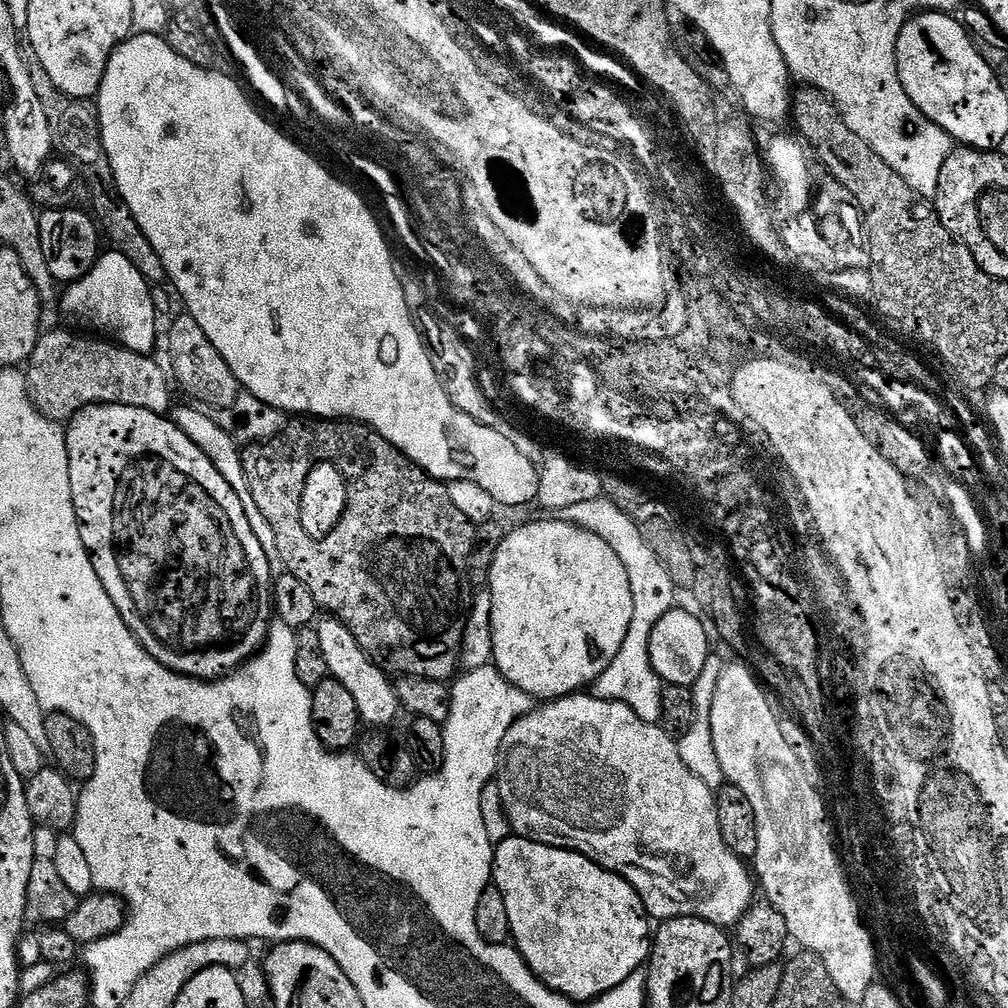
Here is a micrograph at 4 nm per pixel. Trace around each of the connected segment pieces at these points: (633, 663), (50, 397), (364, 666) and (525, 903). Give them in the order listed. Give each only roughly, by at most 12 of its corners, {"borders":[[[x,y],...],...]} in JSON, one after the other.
{"borders":[[[602,494],[551,510],[622,558],[634,618],[591,695],[651,724],[665,685],[650,634],[677,603],[667,566]],[[45,331],[32,403],[62,424],[92,404],[171,409],[151,355]],[[335,617],[316,626],[329,675],[361,721],[386,728],[400,712],[389,675]],[[515,834],[492,884],[550,991],[587,1002],[651,957],[617,872]]]}

